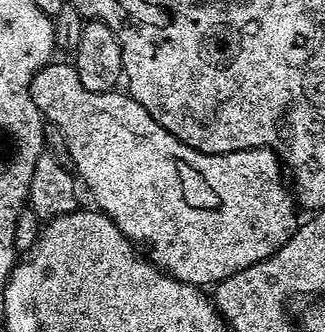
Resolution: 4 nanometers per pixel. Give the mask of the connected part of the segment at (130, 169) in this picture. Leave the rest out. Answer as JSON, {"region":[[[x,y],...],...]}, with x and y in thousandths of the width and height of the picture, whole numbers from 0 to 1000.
{"region":[[[163,184],[145,190],[98,238],[98,301],[105,316],[117,316],[117,328],[138,361],[178,377],[178,389],[191,395],[191,413],[203,419],[215,470],[225,476],[231,524],[255,560],[258,551],[271,560],[271,575],[283,584],[286,605],[295,608],[286,614],[323,648],[342,654],[375,690],[375,702],[394,720],[403,720],[409,732],[422,738],[446,732],[458,756],[452,756],[452,765],[465,771],[480,801],[495,816],[532,828],[554,852],[594,852],[600,864],[618,870],[637,867],[637,852],[643,858],[680,852],[695,834],[708,834],[720,822],[745,822],[745,810],[757,810],[769,798],[831,774],[855,750],[868,750],[868,738],[880,738],[880,726],[892,726],[892,714],[914,690],[917,657],[911,660],[911,636],[917,639],[917,614],[902,578],[889,566],[883,575],[862,554],[862,515],[868,518],[862,473],[825,443],[745,449],[742,455],[683,461],[680,467],[649,467],[646,461],[622,461],[609,449],[585,449],[585,437],[548,425],[548,413],[535,413],[520,395],[498,389],[498,377],[486,377],[486,364],[474,364],[474,352],[462,340],[449,340],[449,328],[437,328],[437,316],[425,316],[425,304],[412,304],[406,289],[378,271],[360,268],[289,280],[277,268],[265,268],[265,256],[252,256],[252,244],[240,244],[240,220],[218,187],[182,190],[182,184]]]}

